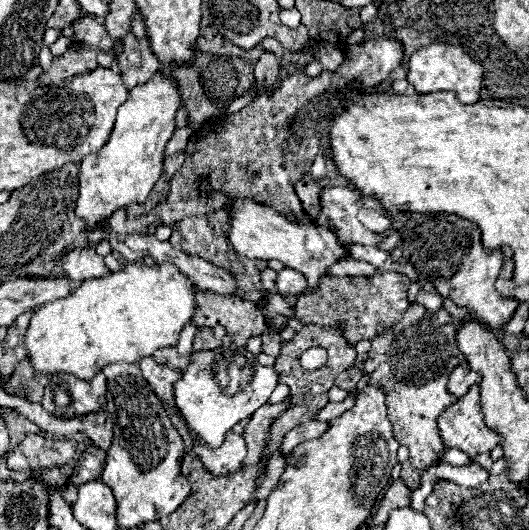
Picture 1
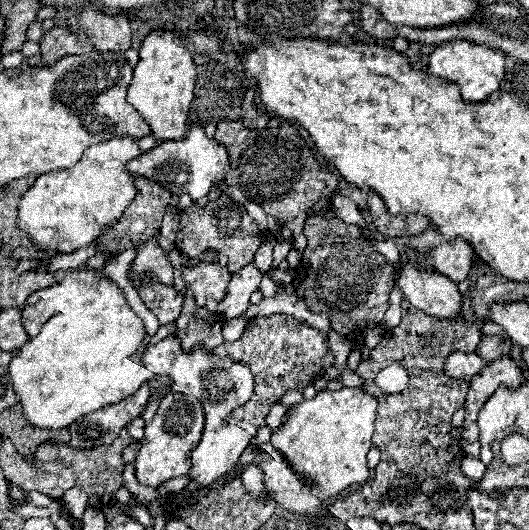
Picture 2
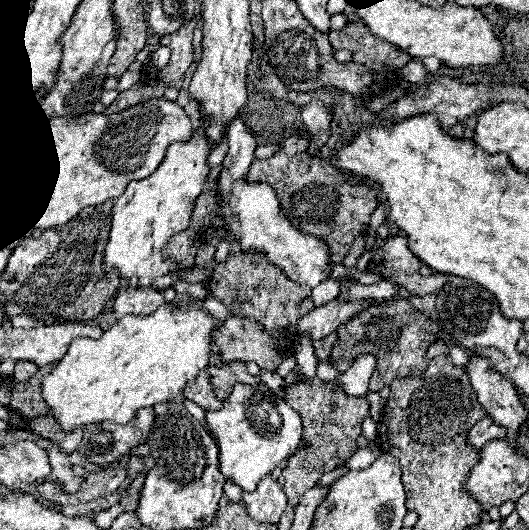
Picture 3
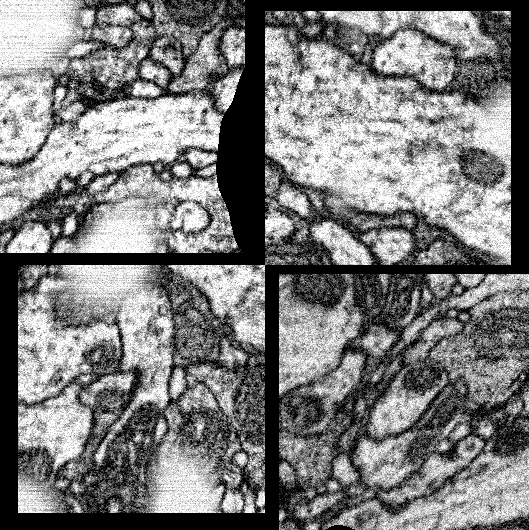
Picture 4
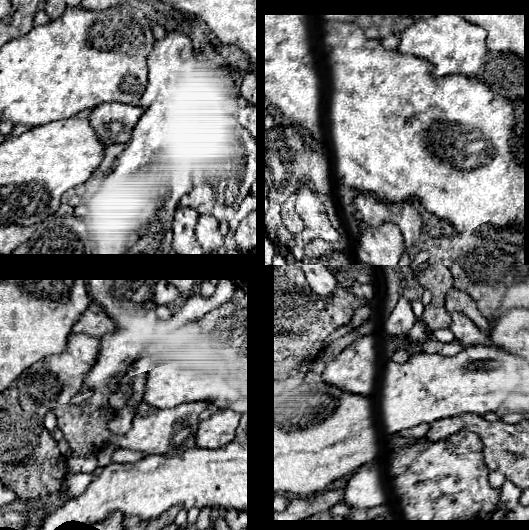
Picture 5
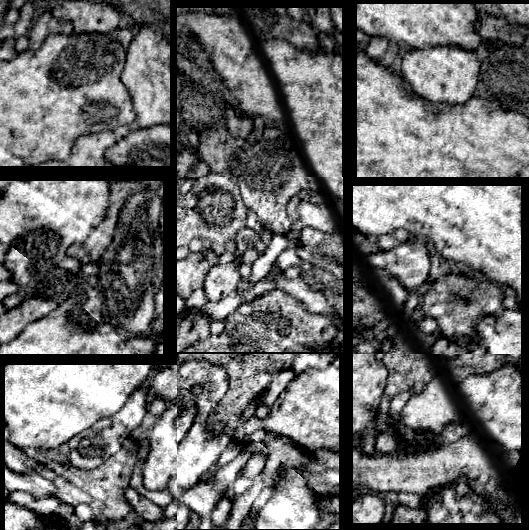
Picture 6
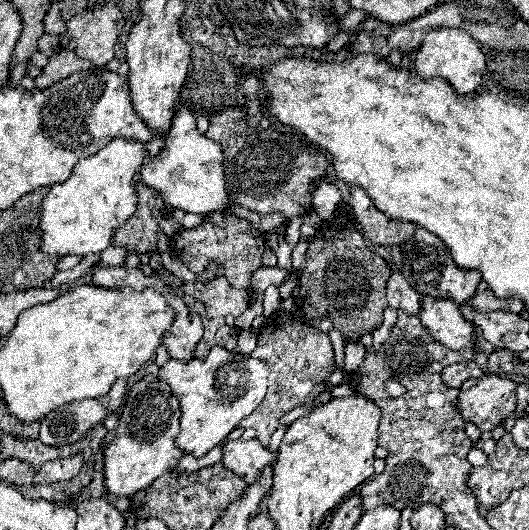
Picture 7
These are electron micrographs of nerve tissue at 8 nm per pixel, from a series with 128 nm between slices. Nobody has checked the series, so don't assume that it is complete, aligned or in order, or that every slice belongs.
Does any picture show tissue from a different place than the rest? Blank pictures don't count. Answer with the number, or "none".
none

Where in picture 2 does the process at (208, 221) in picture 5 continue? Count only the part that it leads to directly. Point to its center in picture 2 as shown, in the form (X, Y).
(240, 286)

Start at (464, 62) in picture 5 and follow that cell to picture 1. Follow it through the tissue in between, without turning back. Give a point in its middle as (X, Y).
(441, 68)

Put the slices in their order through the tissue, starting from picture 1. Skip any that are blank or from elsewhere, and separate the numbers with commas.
1, 3, 7, 2, 6, 4, 5

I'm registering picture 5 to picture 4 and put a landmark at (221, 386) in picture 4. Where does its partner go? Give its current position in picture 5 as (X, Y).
(244, 112)

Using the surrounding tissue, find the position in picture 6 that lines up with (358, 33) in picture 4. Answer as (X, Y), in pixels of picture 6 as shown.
(390, 43)

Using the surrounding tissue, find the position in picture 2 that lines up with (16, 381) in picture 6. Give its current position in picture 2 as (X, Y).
(17, 365)

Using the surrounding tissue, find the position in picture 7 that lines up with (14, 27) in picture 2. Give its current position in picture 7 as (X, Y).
(2, 50)

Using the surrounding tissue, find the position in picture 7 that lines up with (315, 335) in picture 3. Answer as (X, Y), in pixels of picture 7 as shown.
(286, 283)

